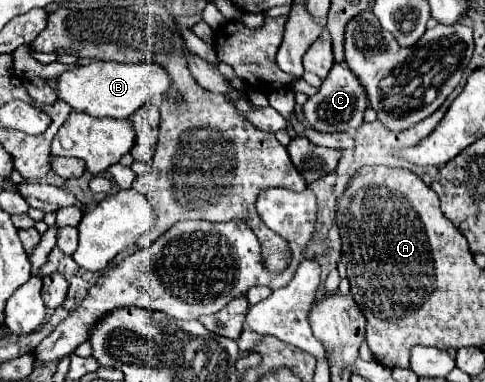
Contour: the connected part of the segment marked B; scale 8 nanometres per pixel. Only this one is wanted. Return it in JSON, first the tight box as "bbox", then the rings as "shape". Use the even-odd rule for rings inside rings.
{"bbox":[57,60,171,118],"shape":[[[97,60],[87,66],[63,72],[59,76],[59,92],[57,96],[65,100],[73,110],[87,112],[97,118],[129,118],[133,116],[147,100],[163,98],[171,90],[171,78],[167,70],[159,64],[137,62],[137,64],[121,64]]]}

